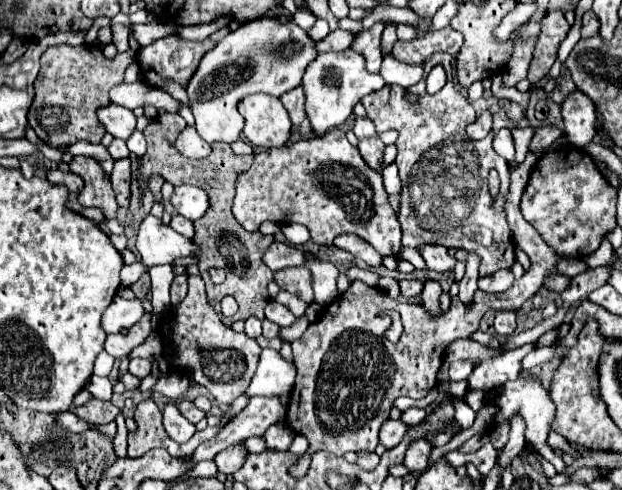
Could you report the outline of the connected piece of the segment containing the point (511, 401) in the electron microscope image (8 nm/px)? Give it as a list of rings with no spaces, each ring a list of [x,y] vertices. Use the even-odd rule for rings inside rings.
[[[527,377],[527,379],[515,379],[515,381],[507,381],[507,385],[503,385],[503,391],[491,399],[493,405],[499,407],[499,413],[495,417],[495,423],[503,423],[503,421],[509,421],[515,413],[521,413],[525,423],[527,423],[527,431],[525,431],[525,437],[533,443],[533,447],[547,459],[555,465],[557,473],[561,473],[565,469],[565,463],[561,457],[557,457],[551,447],[547,445],[547,435],[549,435],[549,429],[551,429],[551,417],[555,417],[555,407],[551,405],[551,399],[547,397],[547,389],[541,387],[541,381],[535,379],[535,377]]]

